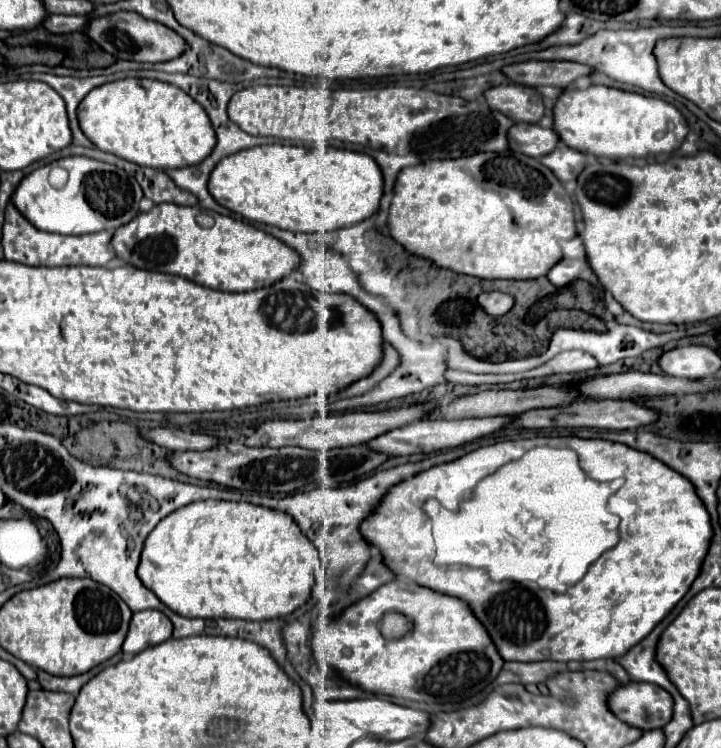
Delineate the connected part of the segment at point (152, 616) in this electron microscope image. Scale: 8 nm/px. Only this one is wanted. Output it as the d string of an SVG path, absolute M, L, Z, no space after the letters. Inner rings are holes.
M158 610L134 612L128 636L122 644L126 656L134 656L150 646L166 642L172 636L172 622Z

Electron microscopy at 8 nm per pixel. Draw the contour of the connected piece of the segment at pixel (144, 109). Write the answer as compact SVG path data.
M124 78L106 82L88 92L76 114L84 136L96 148L140 166L168 170L198 164L216 144L216 134L204 108L180 88L158 80Z

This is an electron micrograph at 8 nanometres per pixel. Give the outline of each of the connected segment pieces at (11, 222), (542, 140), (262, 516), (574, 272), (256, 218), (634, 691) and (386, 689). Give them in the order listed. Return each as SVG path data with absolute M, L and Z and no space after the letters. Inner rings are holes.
M9 203L5 209L5 220L2 227L1 244L4 248L4 258L28 266L106 266L108 260L114 258L114 252L110 250L110 232L94 232L94 234L82 234L82 236L62 236L62 234L50 234L36 230L16 207Z
M514 124L508 130L508 146L514 152L522 152L532 158L546 156L558 144L558 136L554 130L540 128L538 124Z
M202 500L178 508L164 518L144 540L138 578L152 590L160 602L186 618L242 618L272 620L302 606L314 586L318 552L310 540L304 540L296 522L284 514L248 502Z
M579 236L564 244L563 258L548 272L548 280L562 288L574 278L578 278L578 272L588 266L588 259L584 250L584 245Z
M282 144L254 146L230 154L216 164L208 180L208 192L220 206L244 216L246 220L292 232L334 232L370 218L374 212L378 212L382 186L384 180L380 168L366 154L340 148L300 148Z
M630 682L618 686L608 696L608 708L616 718L640 730L654 730L668 724L672 718L672 696L664 688Z
M396 578L380 586L366 598L348 606L332 622L328 620L322 624L322 618L316 618L312 622L310 648L320 666L324 664L330 666L334 672L338 672L342 680L350 682L352 686L360 690L366 690L372 694L386 694L392 698L402 698L412 702L428 702L428 704L462 702L482 692L488 684L494 682L494 678L498 676L504 664L490 636L484 632L484 628L480 628L480 622L472 616L472 612L468 612L468 604L452 596L432 592L430 588L418 586L404 578ZM386 612L398 612L406 616L412 622L412 630L402 638L394 638L394 640L384 638L378 624Z

